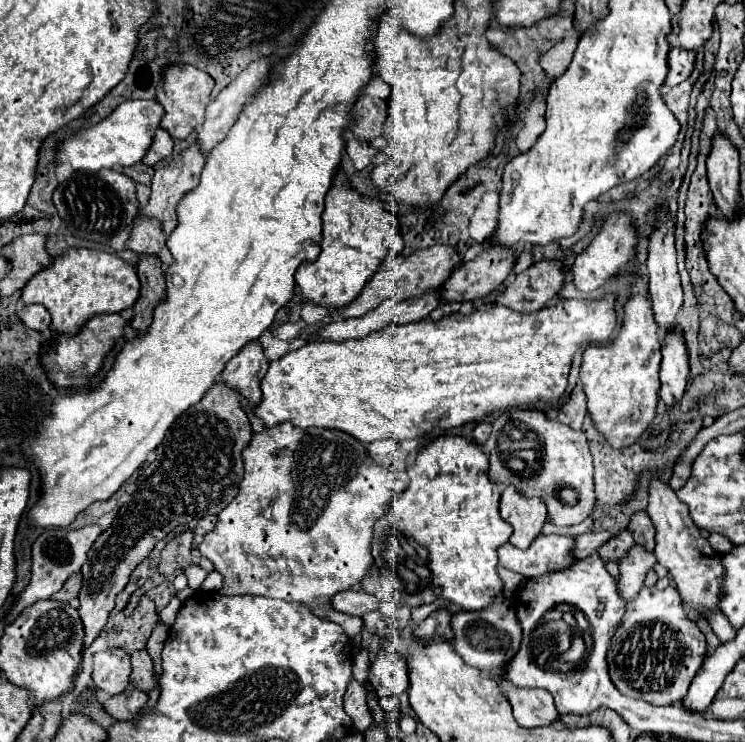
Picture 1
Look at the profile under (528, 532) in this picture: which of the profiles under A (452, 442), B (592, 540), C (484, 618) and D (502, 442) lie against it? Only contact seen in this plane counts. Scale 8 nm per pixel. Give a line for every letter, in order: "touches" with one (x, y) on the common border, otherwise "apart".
A: touches (502, 517)
B: apart
C: apart
D: touches (529, 497)

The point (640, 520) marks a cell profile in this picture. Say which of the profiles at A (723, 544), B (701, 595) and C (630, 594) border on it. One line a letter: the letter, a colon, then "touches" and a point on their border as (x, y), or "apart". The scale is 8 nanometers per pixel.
A: apart
B: touches (654, 529)
C: touches (644, 548)

